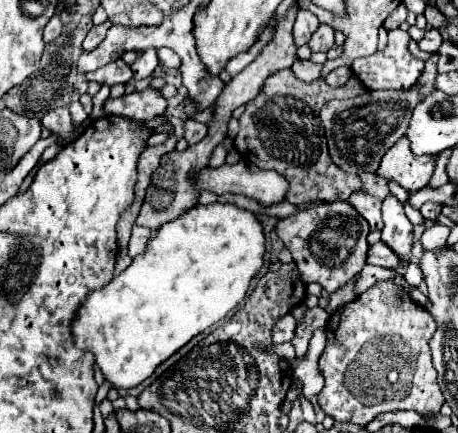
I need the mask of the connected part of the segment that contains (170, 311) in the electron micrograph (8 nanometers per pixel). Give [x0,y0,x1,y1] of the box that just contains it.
[72,202,264,390]

